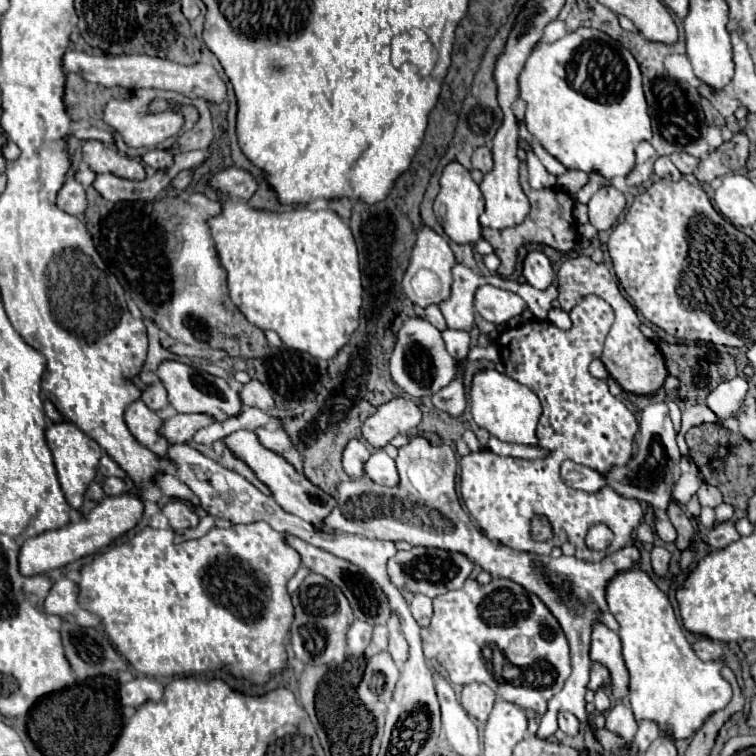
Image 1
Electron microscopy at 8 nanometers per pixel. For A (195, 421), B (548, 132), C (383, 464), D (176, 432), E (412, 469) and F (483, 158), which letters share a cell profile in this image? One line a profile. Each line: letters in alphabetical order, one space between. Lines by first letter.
A D
B
C
E
F

